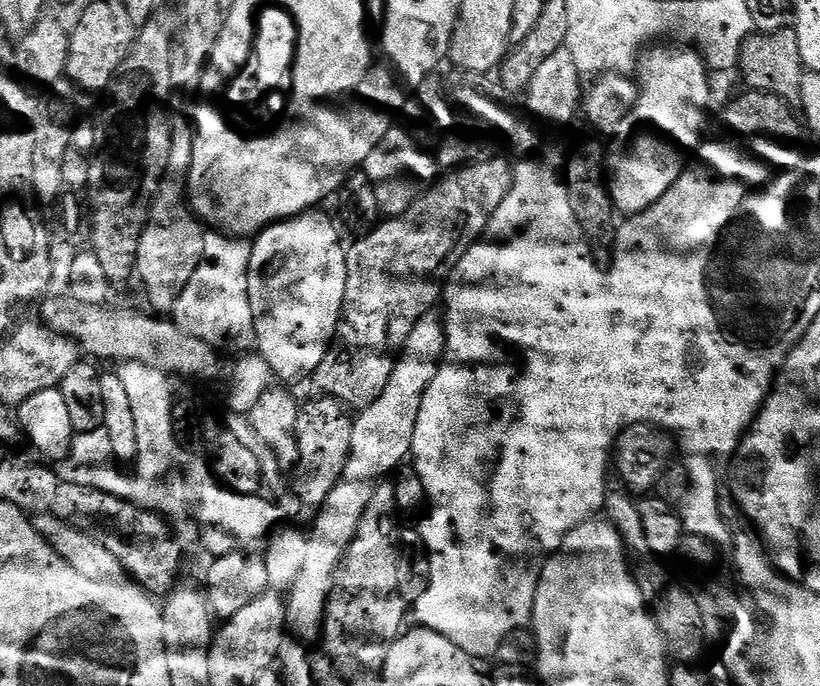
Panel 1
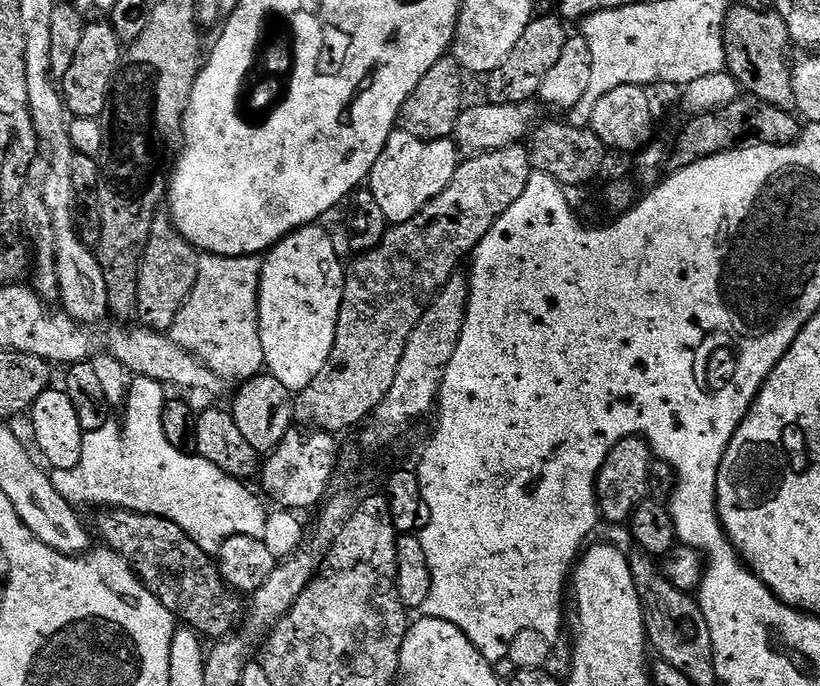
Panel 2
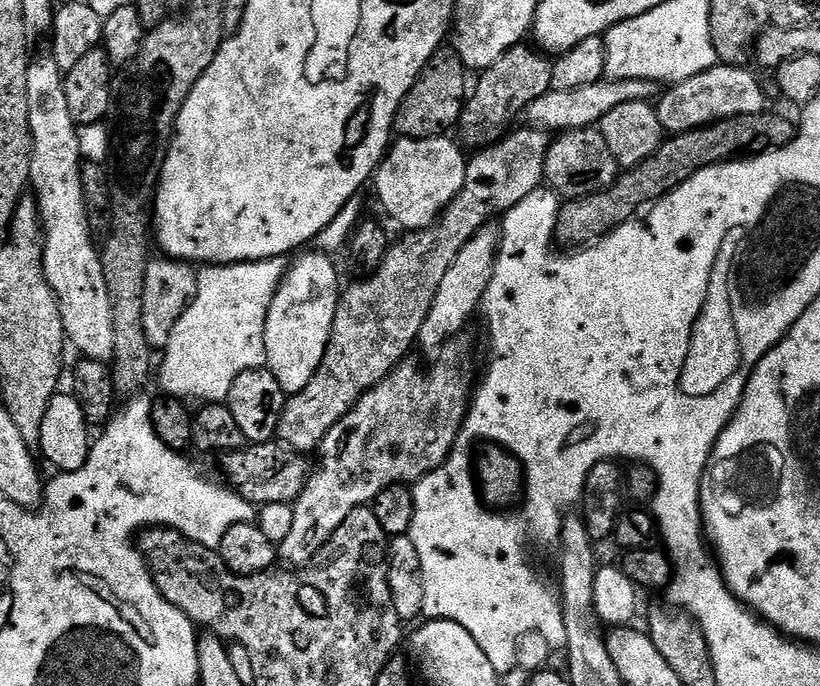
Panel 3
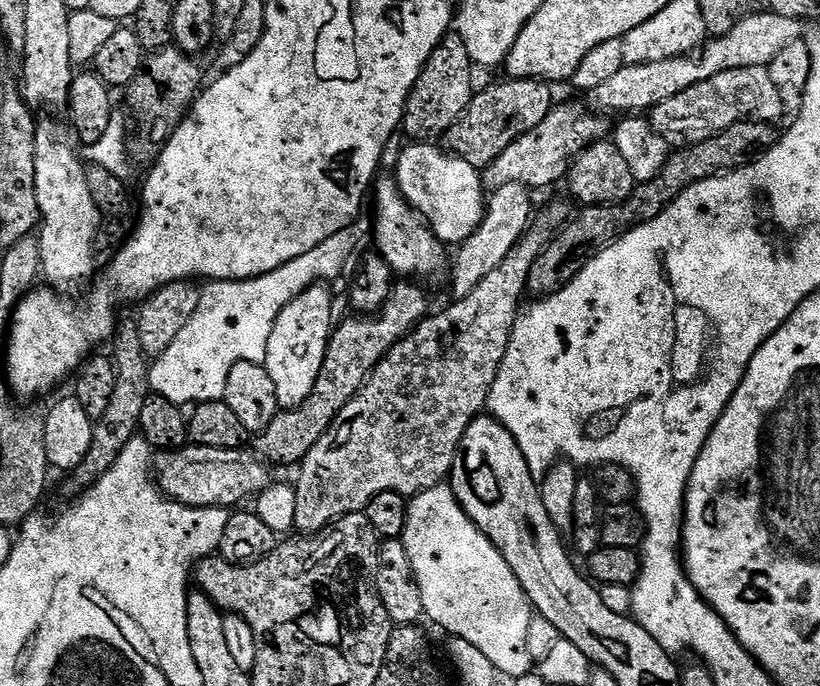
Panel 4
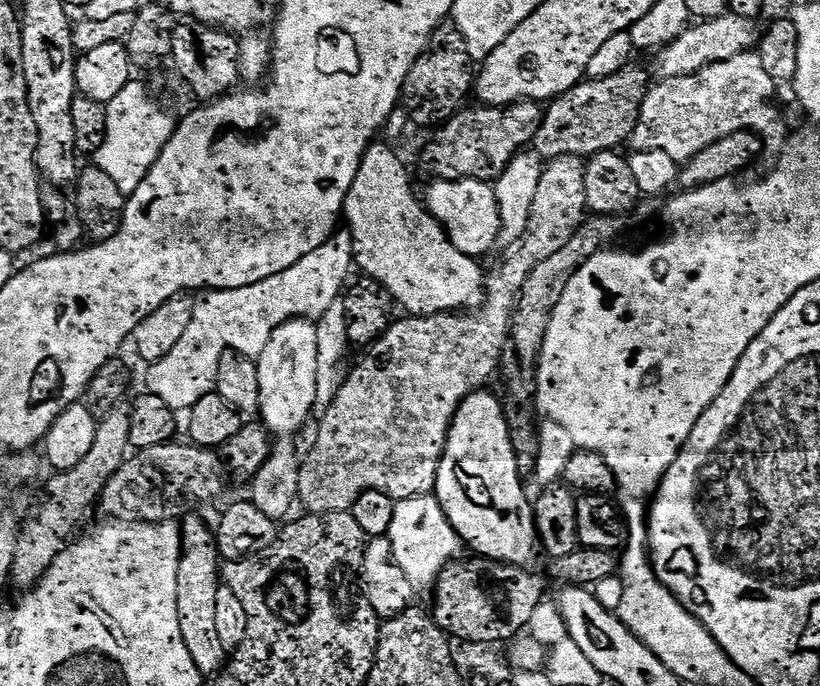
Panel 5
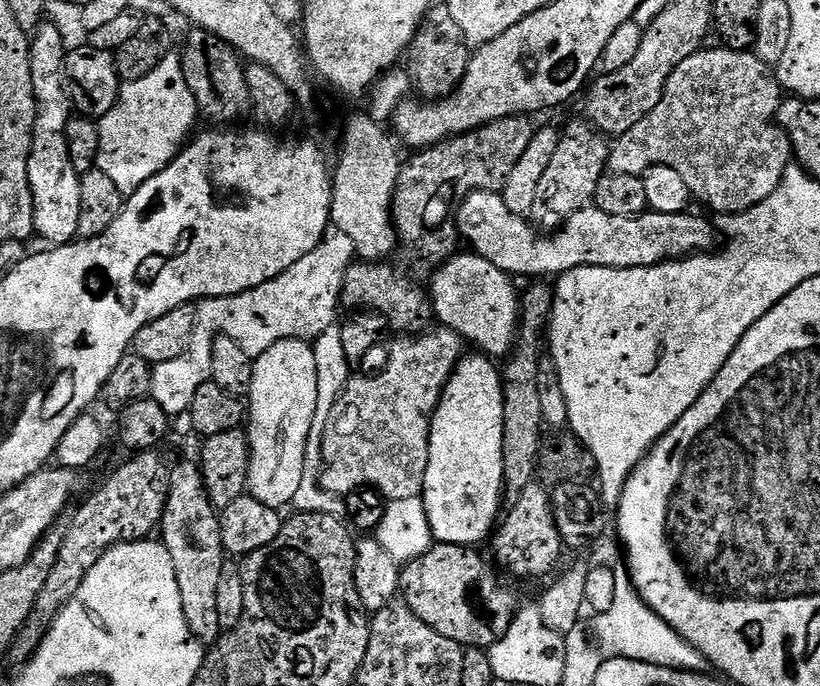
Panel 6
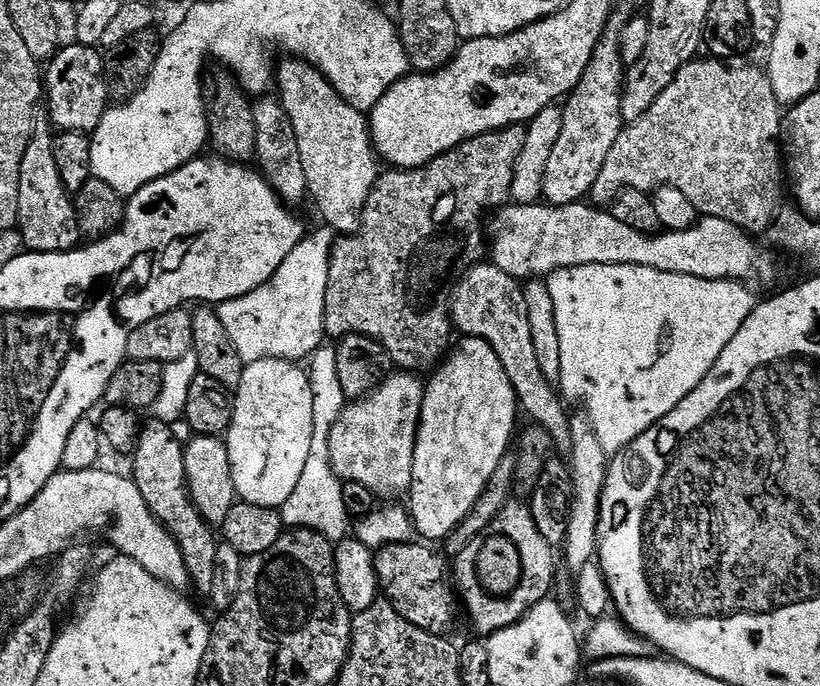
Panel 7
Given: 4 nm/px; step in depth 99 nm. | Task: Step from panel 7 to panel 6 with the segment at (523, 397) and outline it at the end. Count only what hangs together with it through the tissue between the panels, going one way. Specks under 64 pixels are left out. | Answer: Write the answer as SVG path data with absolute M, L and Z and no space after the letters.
M475 254L453 255L435 269L436 277L430 284L432 315L443 327L464 337L469 345L477 344L481 353L489 357L504 358L516 343L516 330L520 326L520 296L513 277L498 270L494 262Z

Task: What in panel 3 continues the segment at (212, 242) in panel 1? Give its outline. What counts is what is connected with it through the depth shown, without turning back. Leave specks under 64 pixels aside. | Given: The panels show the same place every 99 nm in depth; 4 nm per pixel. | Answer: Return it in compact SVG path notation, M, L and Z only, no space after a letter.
M283 259L251 260L249 264L214 264L204 266L198 272L198 290L192 305L182 314L170 334L170 342L163 351L160 384L167 395L177 399L196 398L203 403L227 401L230 388L238 374L247 368L265 367L264 323L270 310L270 302L280 289L286 271Z

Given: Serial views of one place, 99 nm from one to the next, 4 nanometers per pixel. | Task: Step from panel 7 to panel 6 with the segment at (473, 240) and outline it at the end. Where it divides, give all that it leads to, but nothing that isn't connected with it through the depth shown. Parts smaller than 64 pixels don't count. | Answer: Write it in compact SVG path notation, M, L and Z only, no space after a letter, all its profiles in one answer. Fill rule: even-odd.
M527 115L507 116L501 120L484 124L481 128L473 130L473 132L464 132L461 136L454 136L451 140L445 140L443 144L431 144L429 148L419 149L415 154L412 154L409 160L407 157L407 159L403 161L400 169L400 177L396 183L396 190L392 194L392 227L396 230L396 239L402 252L404 248L404 260L406 263L418 263L420 260L420 252L424 252L425 258L432 263L432 266L439 266L443 264L445 260L452 259L454 253L457 251L456 240L458 241L458 229L455 223L448 222L448 224L444 224L444 219L446 219L447 216L449 219L454 205L471 194L471 192L495 192L497 190L503 190L506 186L506 182L510 178L510 174L514 174L514 166L518 166L518 158L522 158L522 154L526 151L526 146L530 146L530 138L534 138L534 134L536 133L537 125L535 123L531 124L528 120L531 119L529 119ZM354 262L344 274L341 305L348 310L377 312L400 334L420 334L433 319L429 293L420 285L420 276L414 269L395 268L392 262Z

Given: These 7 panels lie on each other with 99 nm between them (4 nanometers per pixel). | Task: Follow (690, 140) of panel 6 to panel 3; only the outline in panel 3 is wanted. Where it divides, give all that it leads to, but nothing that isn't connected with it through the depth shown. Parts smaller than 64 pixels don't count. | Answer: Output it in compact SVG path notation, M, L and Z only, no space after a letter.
M719 63L704 73L671 85L655 107L665 133L676 135L730 117L761 115L765 111L766 96L755 76L746 69L741 65Z

